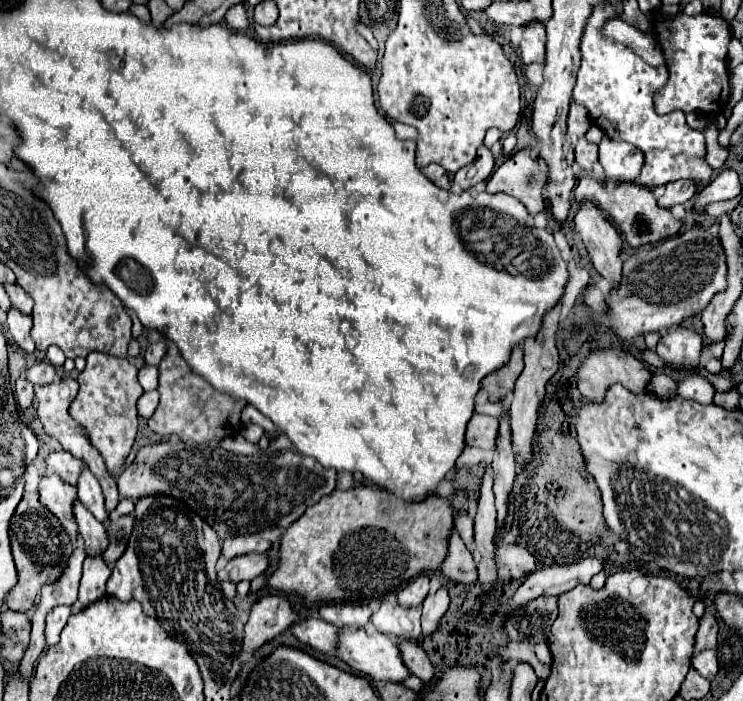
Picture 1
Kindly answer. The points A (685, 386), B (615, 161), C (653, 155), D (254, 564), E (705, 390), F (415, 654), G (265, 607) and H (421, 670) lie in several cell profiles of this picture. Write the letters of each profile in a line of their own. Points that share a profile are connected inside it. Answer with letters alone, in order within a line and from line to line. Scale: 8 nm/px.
A E
B
C
D
F H
G

